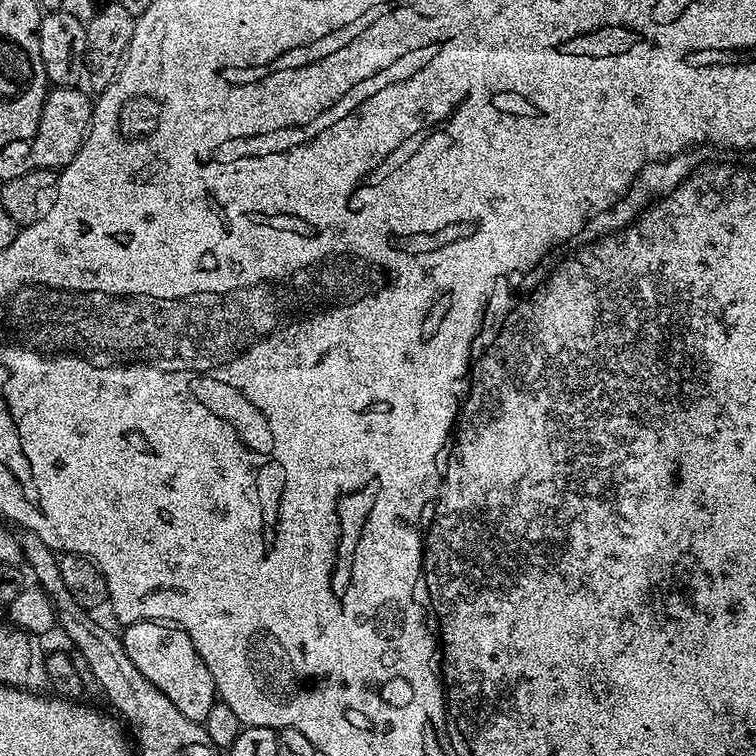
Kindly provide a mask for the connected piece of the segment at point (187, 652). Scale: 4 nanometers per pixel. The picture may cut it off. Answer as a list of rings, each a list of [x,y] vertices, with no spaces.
[[[139,620],[123,631],[124,649],[130,654],[130,662],[134,662],[134,666],[138,666],[138,670],[142,670],[142,674],[146,674],[146,678],[186,714],[186,718],[203,722],[218,703],[216,683],[188,635],[175,624],[158,620]]]

